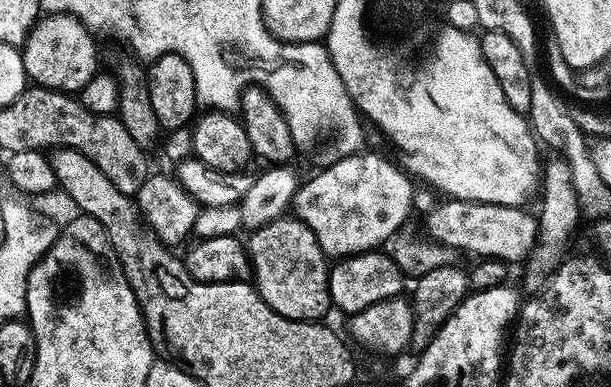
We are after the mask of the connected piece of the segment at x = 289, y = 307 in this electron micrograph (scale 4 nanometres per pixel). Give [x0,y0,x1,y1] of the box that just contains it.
[246,216,333,322]

